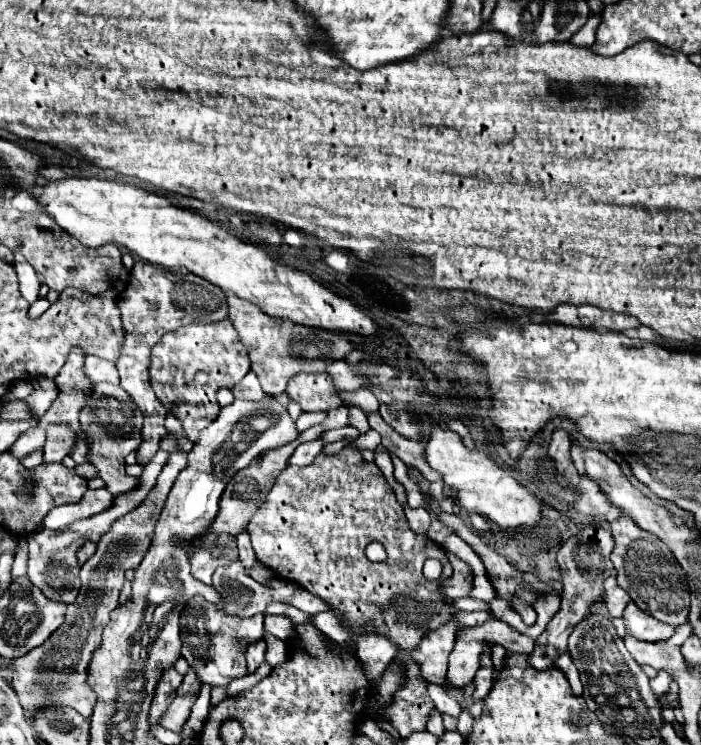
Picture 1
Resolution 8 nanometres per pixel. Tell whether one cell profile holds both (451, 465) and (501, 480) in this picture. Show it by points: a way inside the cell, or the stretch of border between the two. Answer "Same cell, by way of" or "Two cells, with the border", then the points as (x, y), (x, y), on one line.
Same cell, by way of (477, 484)

